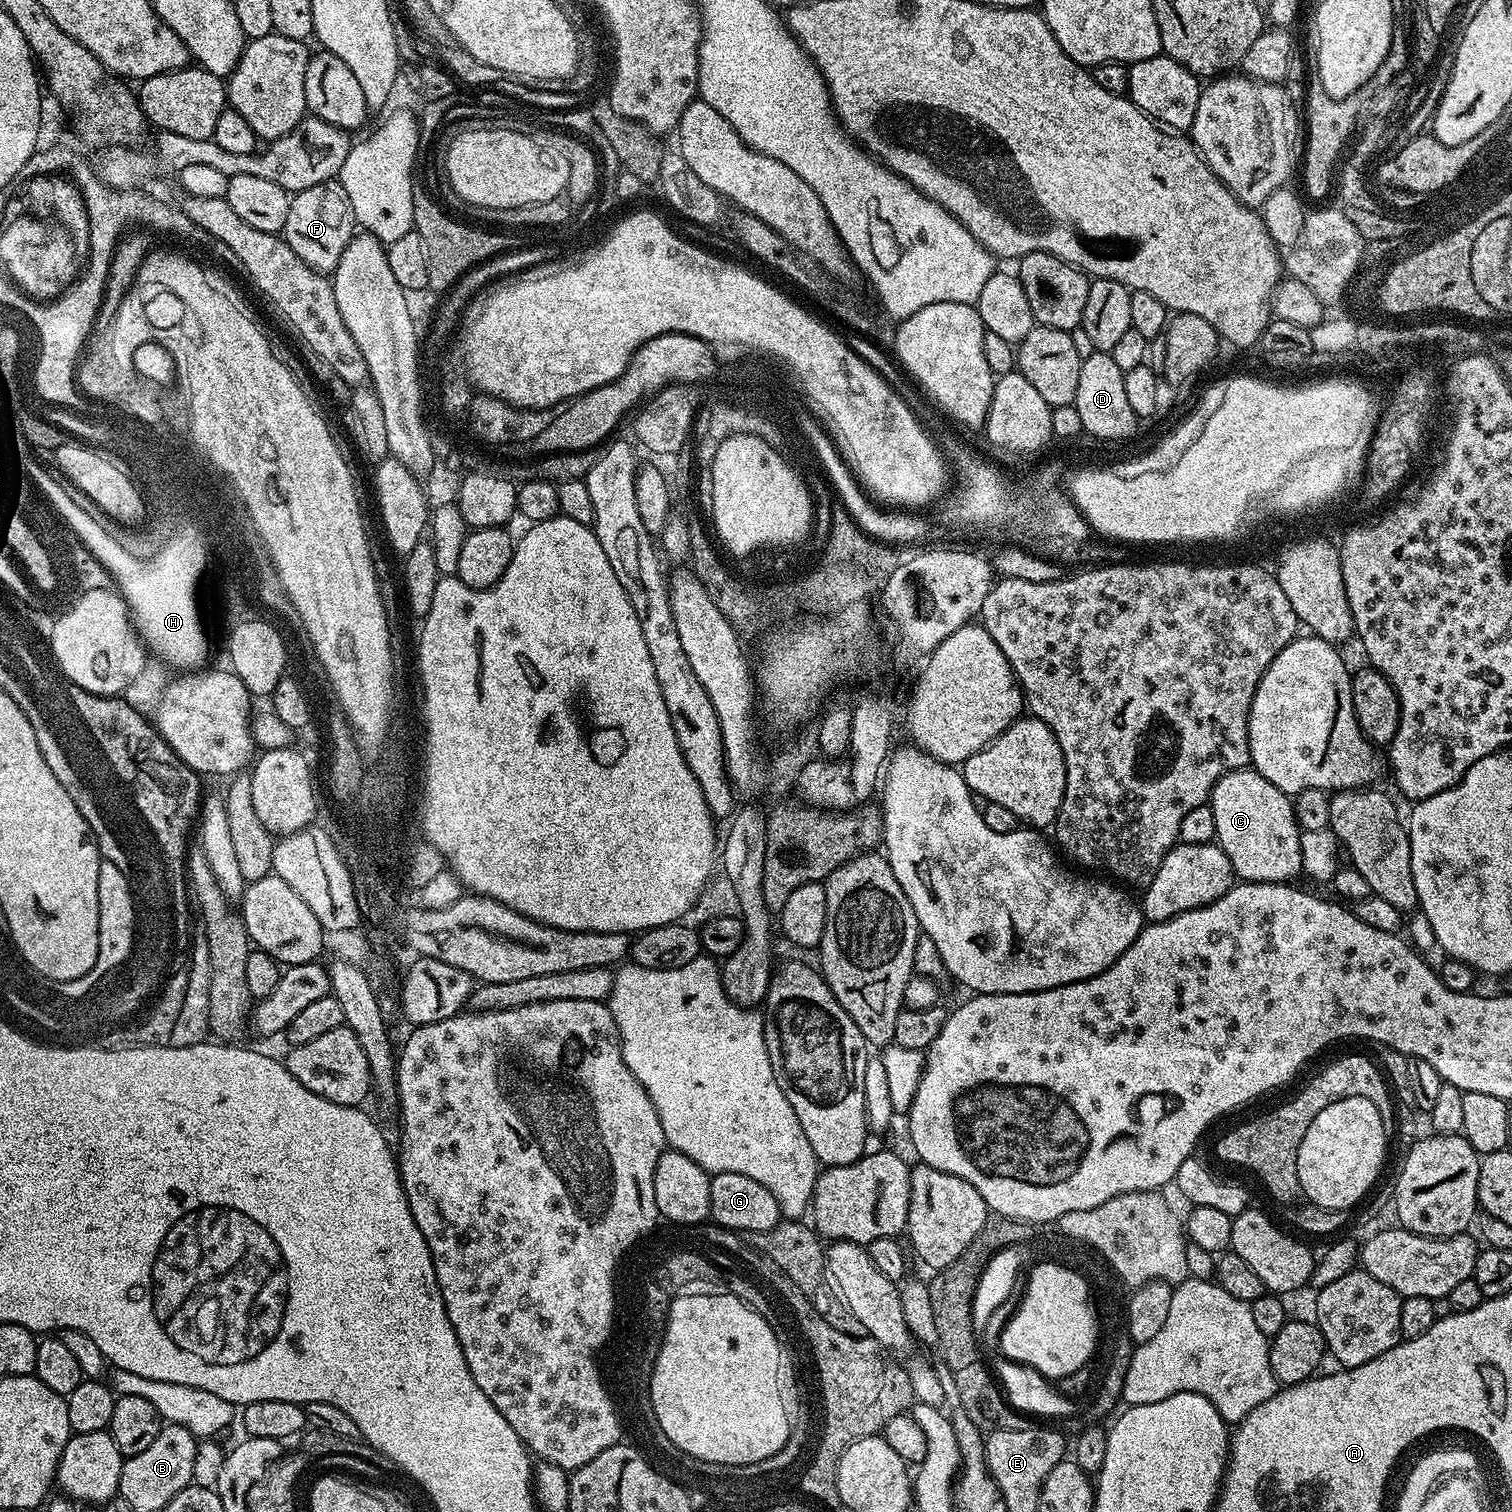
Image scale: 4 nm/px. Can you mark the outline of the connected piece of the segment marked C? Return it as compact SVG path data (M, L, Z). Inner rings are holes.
M1249 766L1235 768L1218 778L1212 787L1210 803L1214 810L1214 830L1216 831L1215 843L1230 858L1233 873L1241 881L1250 884L1283 884L1295 881L1295 876L1301 875L1300 867L1300 834L1301 827L1296 823L1296 809L1294 800L1289 793L1278 790L1274 782L1266 782L1262 774Z

